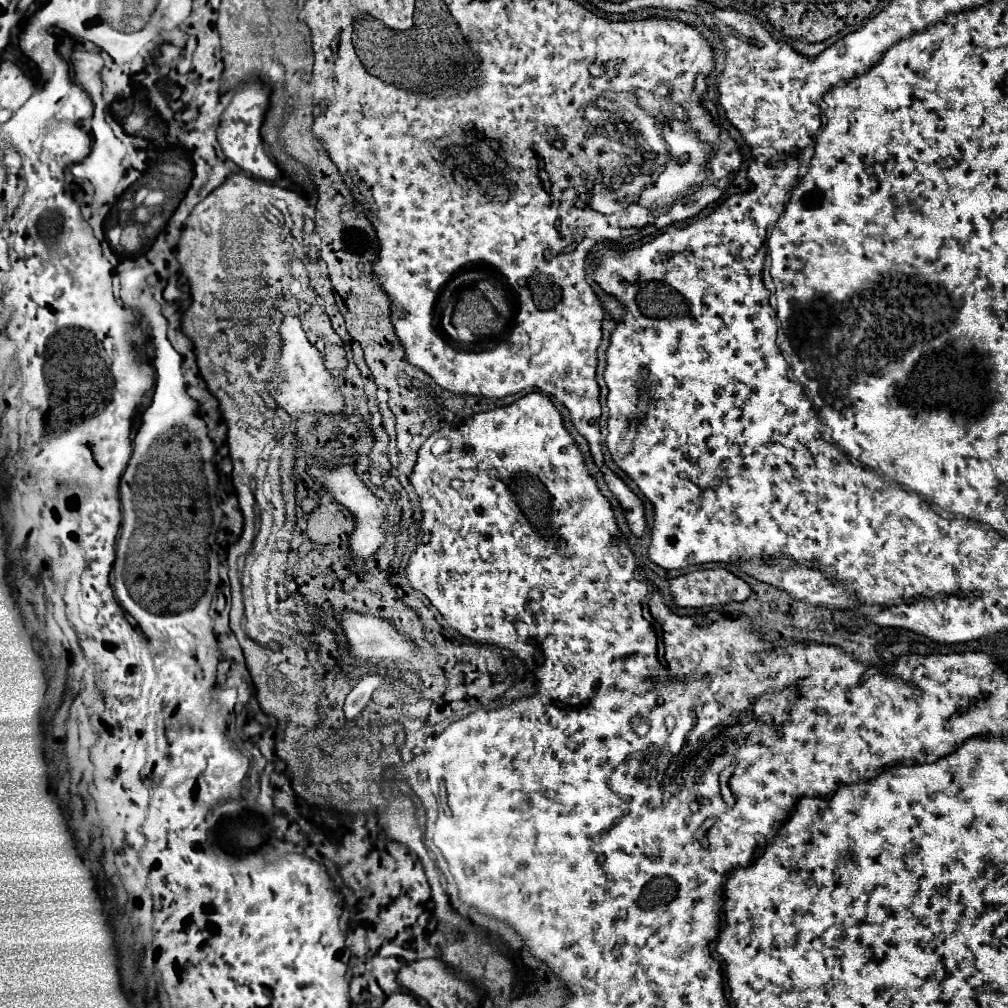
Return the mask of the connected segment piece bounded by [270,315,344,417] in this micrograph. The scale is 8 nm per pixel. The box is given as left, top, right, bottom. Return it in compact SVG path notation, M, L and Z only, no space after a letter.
M286 315L280 327L282 337L282 355L278 369L284 375L284 383L280 383L276 389L270 389L270 395L276 399L276 403L288 411L292 417L296 417L300 411L316 411L316 413L340 413L344 399L340 395L338 385L334 383L332 375L326 371L322 357L316 347L310 345L306 339L306 333L300 327L300 319L294 315Z

